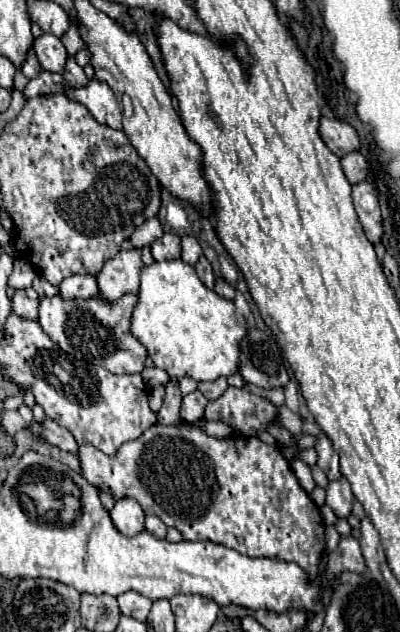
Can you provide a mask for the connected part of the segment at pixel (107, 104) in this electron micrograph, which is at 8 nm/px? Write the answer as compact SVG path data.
M89 80L89 84L85 88L79 88L79 90L67 88L65 94L69 98L75 98L77 102L85 104L87 110L93 114L93 118L99 124L105 124L113 130L123 130L117 98L113 96L113 92L107 84L101 84L99 80Z

